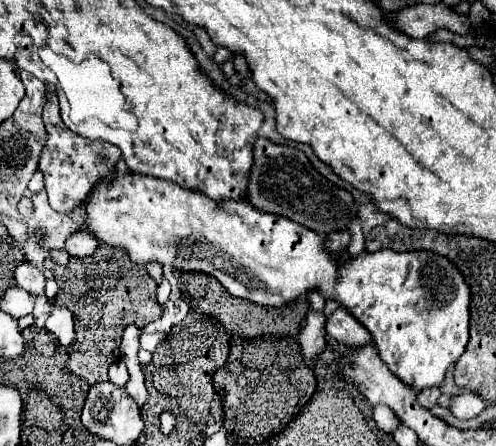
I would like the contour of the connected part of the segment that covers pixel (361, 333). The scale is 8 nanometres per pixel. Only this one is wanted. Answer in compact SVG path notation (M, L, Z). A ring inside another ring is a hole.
M339 307L333 315L327 317L325 331L347 347L363 347L371 341L369 331L345 307Z

